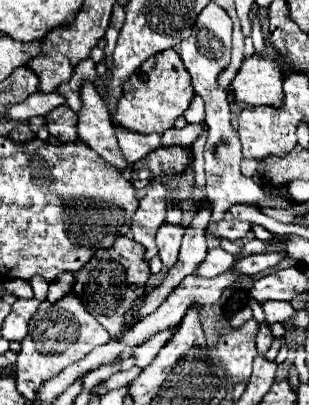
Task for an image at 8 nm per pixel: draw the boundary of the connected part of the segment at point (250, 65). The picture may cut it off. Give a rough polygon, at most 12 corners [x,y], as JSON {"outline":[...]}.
{"outline":[[243,60],[231,82],[247,106],[279,106],[283,68]]}

